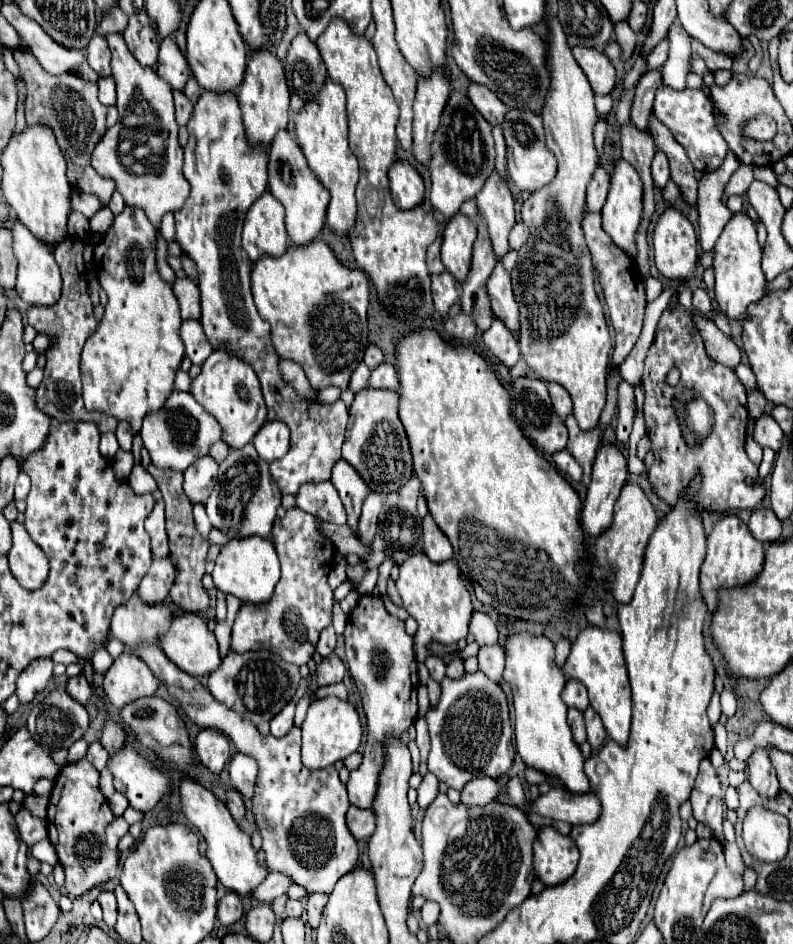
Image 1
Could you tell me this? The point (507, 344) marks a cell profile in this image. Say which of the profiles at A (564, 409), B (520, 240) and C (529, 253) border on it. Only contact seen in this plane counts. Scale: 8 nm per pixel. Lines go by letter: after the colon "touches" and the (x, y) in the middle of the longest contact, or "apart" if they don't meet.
A: apart
B: apart
C: touches (518, 346)

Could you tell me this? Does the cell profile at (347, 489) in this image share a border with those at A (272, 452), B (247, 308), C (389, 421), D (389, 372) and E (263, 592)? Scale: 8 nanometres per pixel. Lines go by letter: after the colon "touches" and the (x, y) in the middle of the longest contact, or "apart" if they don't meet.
A: apart
B: touches (332, 468)
C: touches (357, 472)
D: apart
E: apart

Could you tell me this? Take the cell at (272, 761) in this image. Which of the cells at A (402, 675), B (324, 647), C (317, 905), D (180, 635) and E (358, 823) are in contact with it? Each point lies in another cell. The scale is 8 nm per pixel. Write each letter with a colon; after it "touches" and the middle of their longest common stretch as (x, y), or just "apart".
A: touches (347, 794)
B: apart
C: touches (318, 892)
D: touches (177, 665)
E: touches (347, 825)

